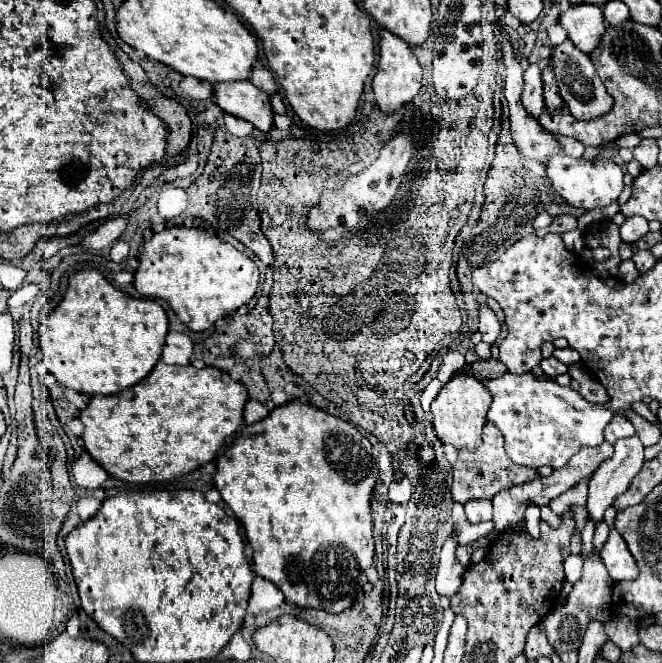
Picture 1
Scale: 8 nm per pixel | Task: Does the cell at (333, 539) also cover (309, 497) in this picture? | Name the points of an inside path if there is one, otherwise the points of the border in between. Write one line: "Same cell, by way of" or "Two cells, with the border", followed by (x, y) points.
Same cell, by way of (317, 517)

